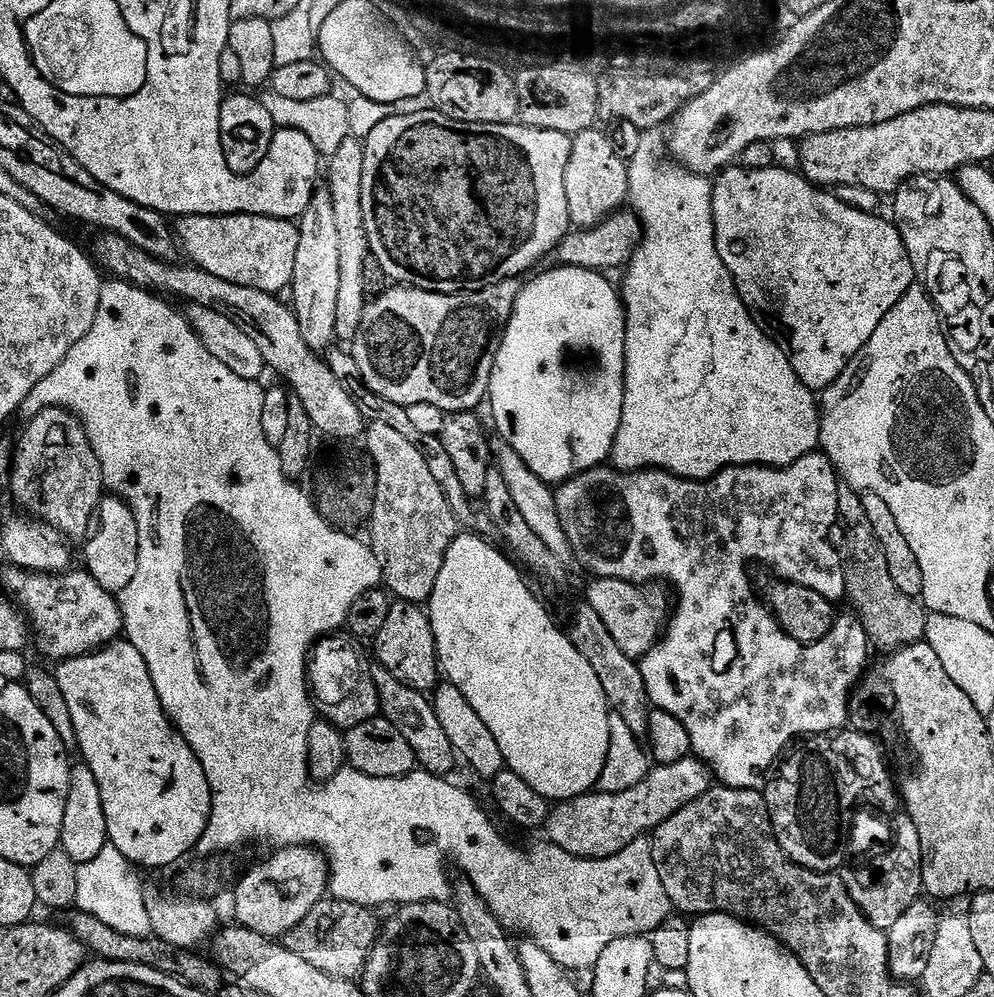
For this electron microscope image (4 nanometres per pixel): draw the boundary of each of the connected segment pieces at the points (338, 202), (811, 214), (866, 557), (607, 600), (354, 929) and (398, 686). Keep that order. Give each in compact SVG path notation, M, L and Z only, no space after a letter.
M349 135L326 164L326 190L334 202L334 223L338 230L338 314L334 314L336 340L351 342L362 326L362 314L369 298L362 283L362 269L370 255L366 238L366 222L362 218L362 158L364 140Z
M729 166L715 177L712 185L712 217L714 218L714 230L716 231L716 249L722 254L722 262L726 262L726 270L730 270L732 281L736 283L736 293L742 298L742 302L748 307L748 313L752 321L769 336L773 342L786 354L790 366L794 366L794 374L813 393L823 393L846 370L846 366L870 342L870 334L878 330L878 322L890 314L890 310L900 301L906 290L914 287L916 272L908 257L908 251L904 245L904 237L900 235L899 228L891 219L883 220L880 214L863 212L846 202L842 202L831 191L814 185L805 180L799 171L789 170L784 166L773 166L766 170L750 170L739 166Z
M841 487L838 520L845 528L842 563L847 603L875 647L877 644L880 648L895 650L907 644L919 644L924 640L925 609L913 597L902 594L898 586L894 586L894 578L890 578L890 570L886 566L886 554L882 554L878 546L874 530L870 530L870 522L866 519L866 510L862 510L860 498L861 493L855 488Z
M605 576L593 579L588 588L586 603L592 607L598 618L610 630L614 642L618 642L618 650L639 661L660 641L662 633L670 619L670 592L663 583L631 584L625 580L615 580Z
M325 898L318 902L318 906L314 906L314 910L310 910L310 914L306 914L306 918L302 918L302 922L298 922L298 926L294 926L294 930L290 930L282 937L282 943L285 948L298 954L298 958L310 962L310 966L314 966L314 970L322 970L322 974L330 974L334 978L355 981L363 972L370 950L378 935L378 920L376 924L376 920L372 916L375 916L373 909L366 908L363 904Z
M373 663L371 670L383 719L389 720L394 730L400 731L402 738L410 742L410 750L414 750L416 763L423 771L431 776L447 777L448 771L458 764L458 757L450 738L446 738L446 730L442 730L442 722L438 722L435 703L425 693L398 682L398 678L394 678L386 666Z

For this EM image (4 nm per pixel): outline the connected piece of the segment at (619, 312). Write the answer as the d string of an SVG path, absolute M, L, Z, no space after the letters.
M552 266L541 276L533 275L529 284L525 283L518 294L518 302L512 311L510 322L500 337L500 349L491 366L494 378L488 387L488 400L492 404L492 416L496 419L499 439L522 458L522 462L549 486L559 486L565 480L574 478L578 473L591 468L599 468L611 457L614 438L622 422L622 402L624 401L624 305L621 293L607 280L607 275L592 272L588 268L569 268Z

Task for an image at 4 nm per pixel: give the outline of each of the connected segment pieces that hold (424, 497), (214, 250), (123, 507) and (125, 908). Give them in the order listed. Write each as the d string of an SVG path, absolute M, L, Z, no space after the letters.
M369 423L366 428L370 463L376 469L376 501L370 521L370 547L378 558L387 591L397 601L423 605L431 600L446 550L456 541L458 525L442 486L430 475L426 458L398 430Z
M182 216L175 221L174 235L178 241L178 248L181 253L189 256L187 258L195 267L202 271L209 272L217 278L222 278L226 282L237 283L238 286L256 287L258 290L280 294L284 288L287 289L294 278L294 262L298 255L298 238L300 237L299 227L291 220L279 220L269 216Z
M105 495L100 501L98 523L84 546L83 567L94 578L94 582L102 586L102 590L118 594L126 590L130 582L134 582L134 573L138 570L138 522L134 522L134 514L125 500L119 496Z
M108 844L91 862L79 865L78 898L75 907L86 914L94 914L94 918L106 922L118 934L126 934L130 938L149 938L152 936L150 914L146 911L144 890L145 881L140 881L141 873L137 865L130 863L126 854L114 845Z

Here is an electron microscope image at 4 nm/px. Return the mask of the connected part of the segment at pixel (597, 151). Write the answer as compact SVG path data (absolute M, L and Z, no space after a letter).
M591 127L572 136L570 162L566 162L566 206L577 229L596 227L601 220L621 211L628 199L627 163L614 154L609 133L596 131Z

